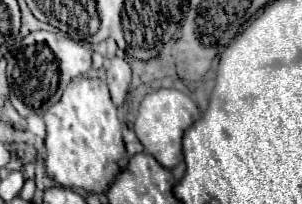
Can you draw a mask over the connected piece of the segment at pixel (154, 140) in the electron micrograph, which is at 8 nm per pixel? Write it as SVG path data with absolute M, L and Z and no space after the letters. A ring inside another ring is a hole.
M161 88L161 90L149 92L143 98L135 120L135 134L145 146L145 152L149 152L163 168L173 168L183 160L183 150L181 150L183 132L199 118L201 118L201 112L187 94L173 88Z

